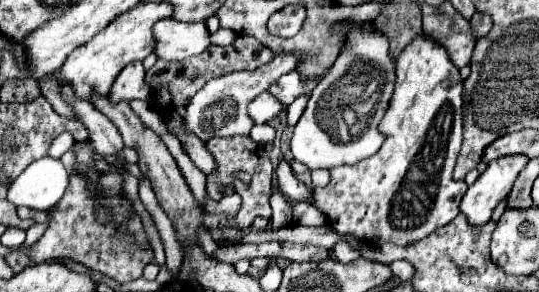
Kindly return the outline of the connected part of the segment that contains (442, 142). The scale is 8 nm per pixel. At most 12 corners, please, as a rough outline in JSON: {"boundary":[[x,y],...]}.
{"boundary":[[426,33],[396,59],[380,151],[334,167],[332,229],[410,245],[460,213],[462,79]]}

